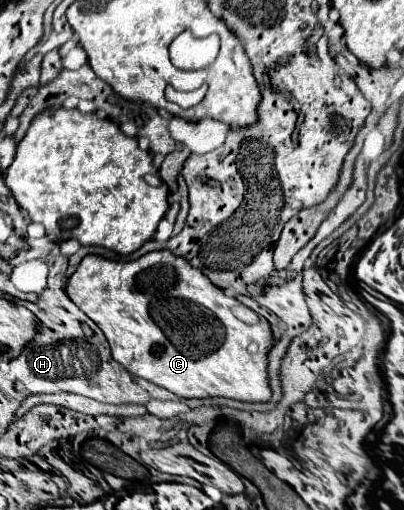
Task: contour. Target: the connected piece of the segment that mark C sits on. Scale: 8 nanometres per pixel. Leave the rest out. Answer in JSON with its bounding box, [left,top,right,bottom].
[67,250,275,402]

